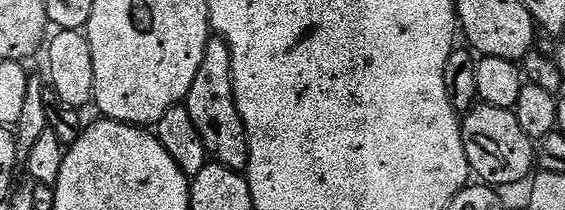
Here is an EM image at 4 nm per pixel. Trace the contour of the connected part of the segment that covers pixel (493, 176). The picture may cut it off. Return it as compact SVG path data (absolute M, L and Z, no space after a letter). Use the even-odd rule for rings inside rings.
M478 102L470 111L464 112L461 119L461 136L470 172L476 178L478 175L482 184L506 189L505 187L513 187L516 183L524 184L534 174L535 143L527 133L523 133L516 110L508 111Z

